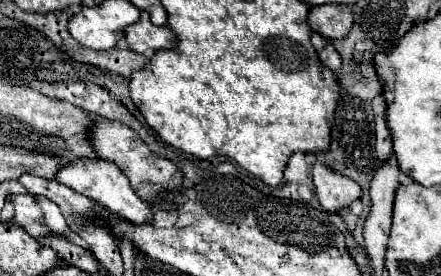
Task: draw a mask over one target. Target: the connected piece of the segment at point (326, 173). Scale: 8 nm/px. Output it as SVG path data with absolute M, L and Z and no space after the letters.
M319 161L313 165L313 185L319 203L329 213L337 213L341 207L349 207L361 197L361 187L353 179L325 167Z

